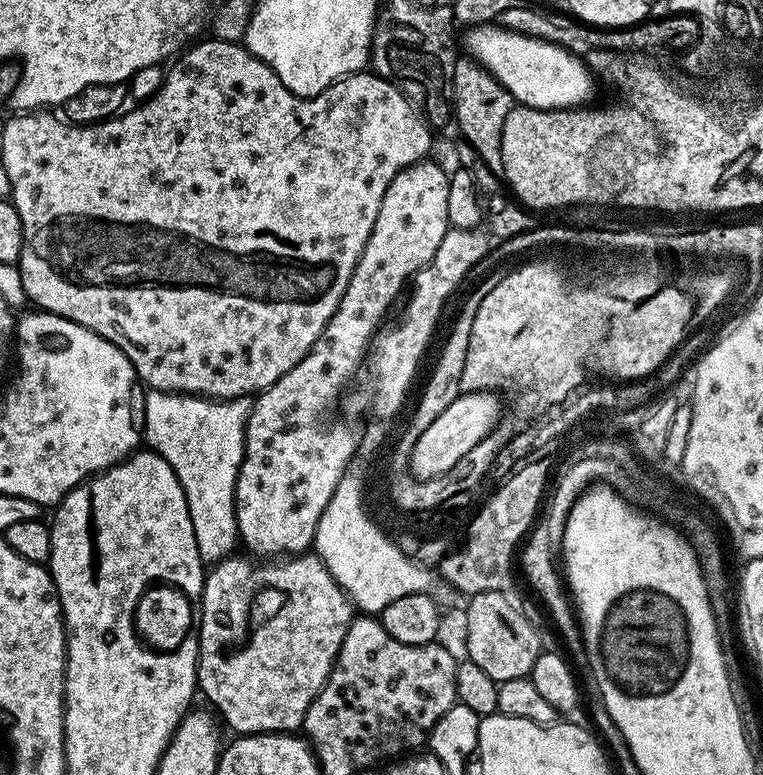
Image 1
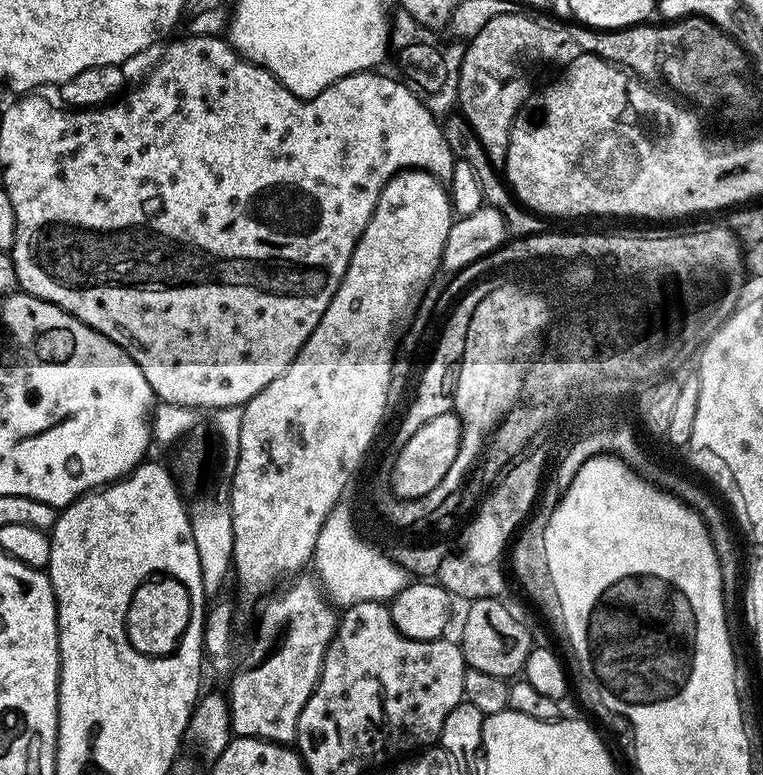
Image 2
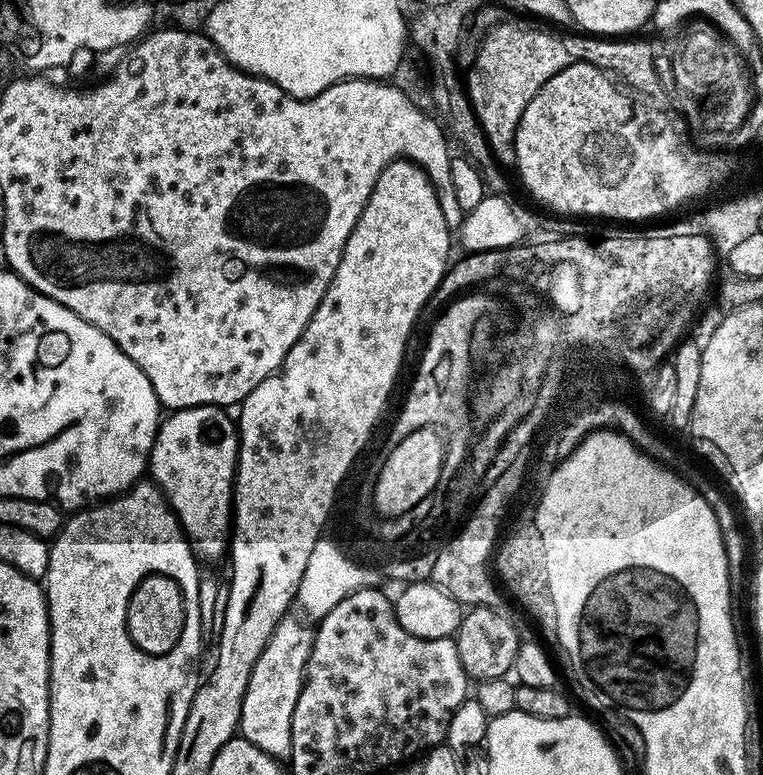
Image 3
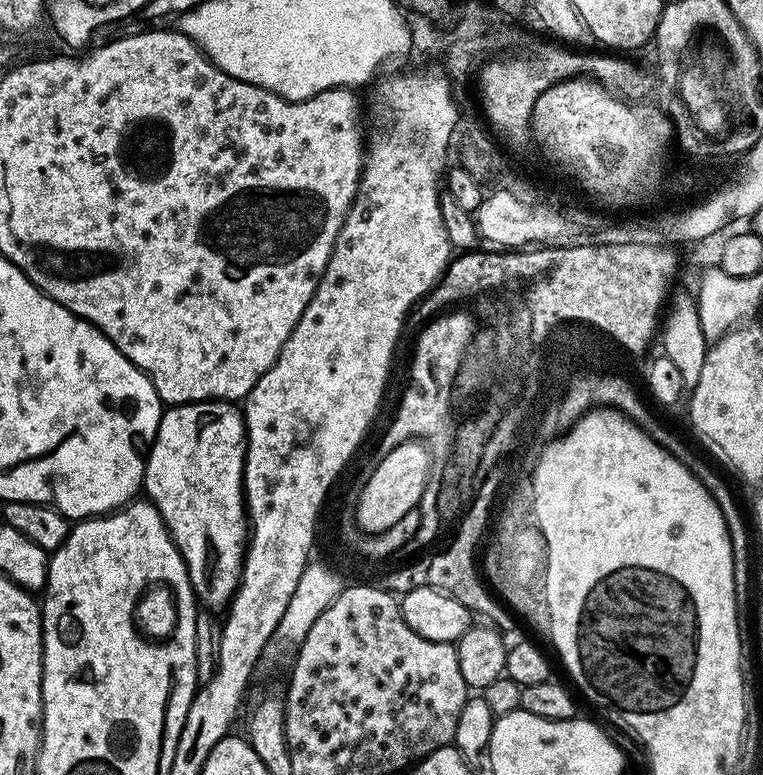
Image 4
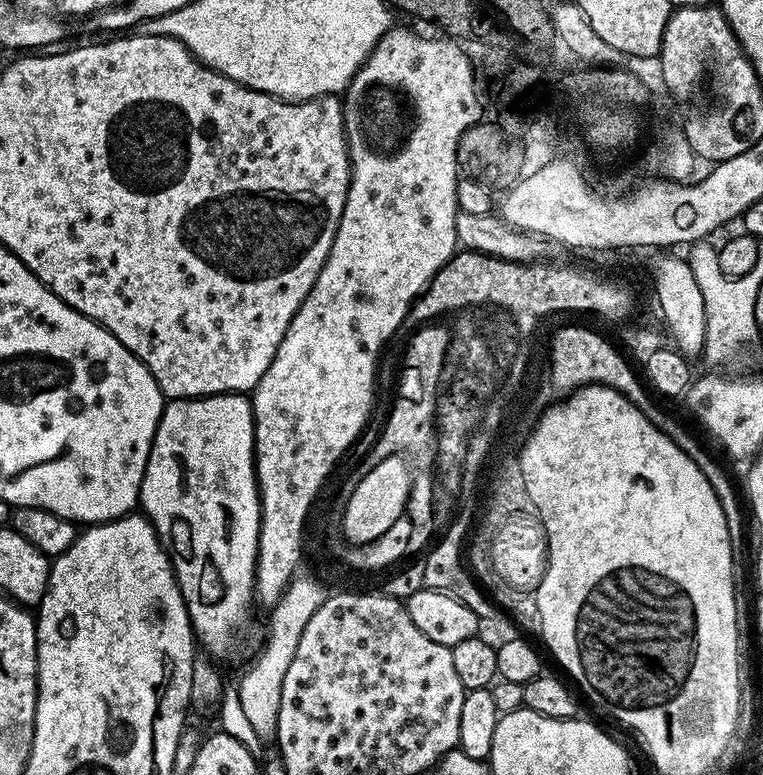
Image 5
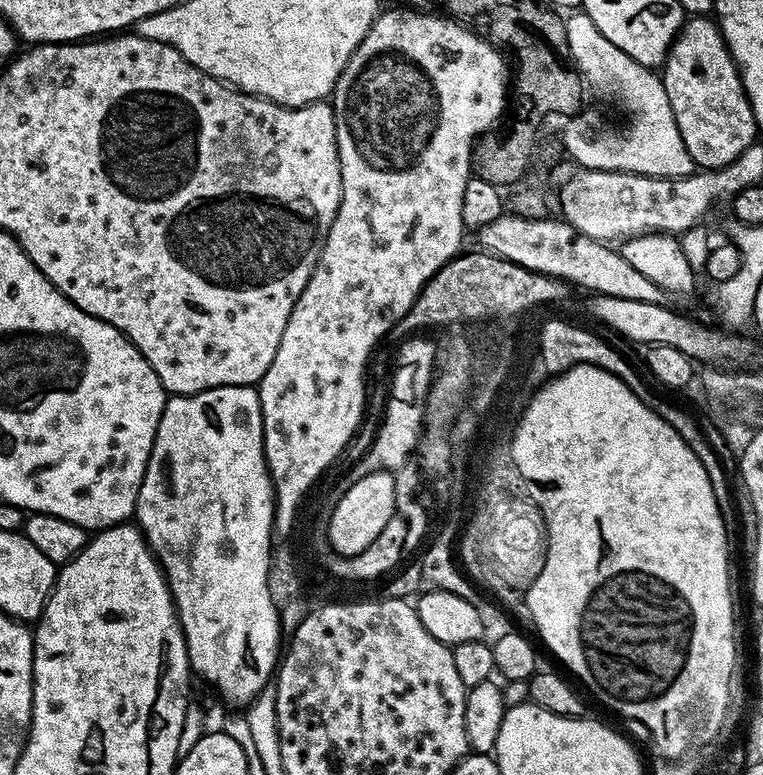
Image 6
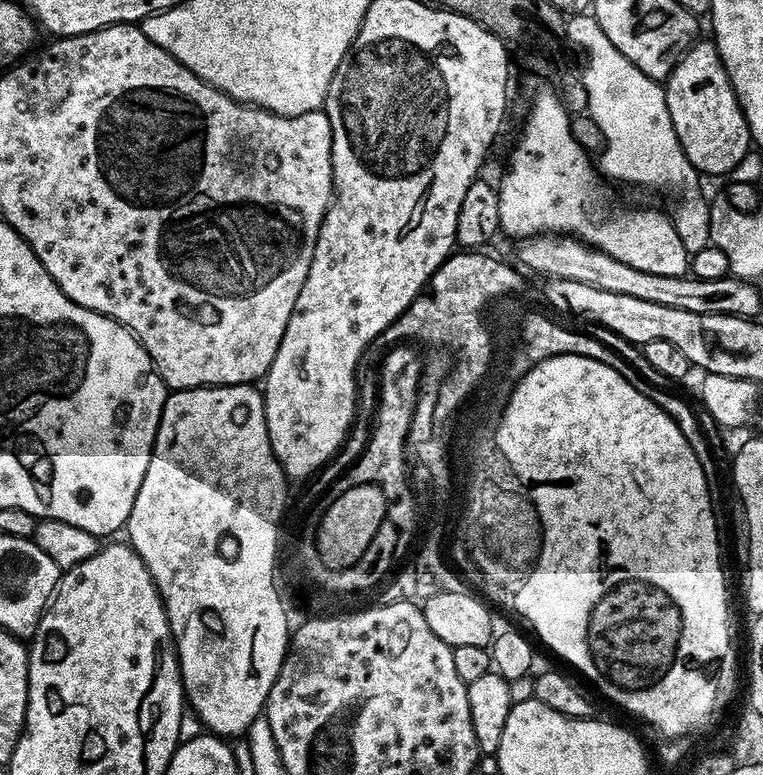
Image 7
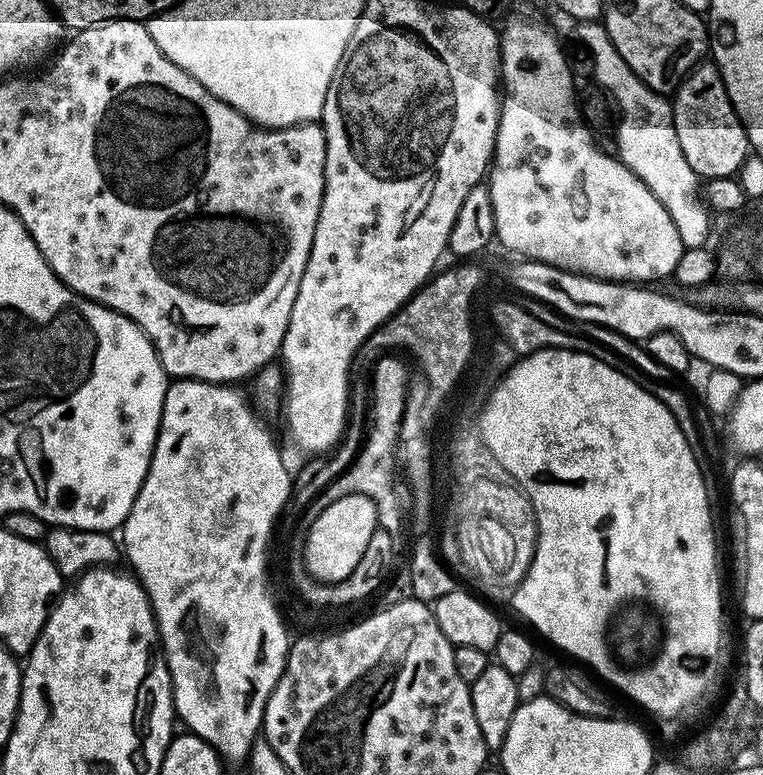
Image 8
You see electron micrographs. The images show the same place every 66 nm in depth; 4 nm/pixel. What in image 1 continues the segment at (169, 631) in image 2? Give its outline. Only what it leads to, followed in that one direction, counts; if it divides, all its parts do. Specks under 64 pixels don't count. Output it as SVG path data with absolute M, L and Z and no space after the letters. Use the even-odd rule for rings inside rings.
M152 576L132 604L132 621L140 648L148 648L152 656L176 656L176 652L184 652L188 640L200 644L200 596L192 596L184 584L168 580L168 576Z

